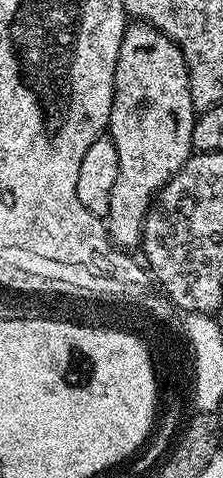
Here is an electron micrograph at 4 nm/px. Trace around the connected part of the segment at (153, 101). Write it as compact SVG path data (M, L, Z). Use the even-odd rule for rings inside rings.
M145 23L127 24L126 34L120 43L120 55L116 59L116 79L114 80L114 102L110 112L110 123L108 126L108 136L112 144L116 147L116 159L120 159L120 167L116 171L116 183L112 187L112 203L110 211L106 214L104 220L109 226L113 226L114 237L121 241L129 251L134 251L142 244L142 229L146 226L146 217L149 215L156 198L162 192L163 187L184 167L184 163L192 156L194 144L192 143L192 131L196 120L196 110L192 103L192 91L190 90L190 80L188 79L188 67L184 63L184 55L180 47L168 35L164 35L160 30L153 29L151 25Z

